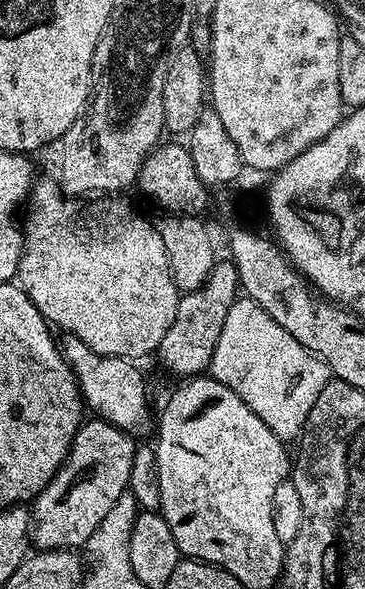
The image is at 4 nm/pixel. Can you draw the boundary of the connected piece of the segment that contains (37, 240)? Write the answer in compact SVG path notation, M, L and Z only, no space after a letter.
M38 178L33 184L32 191L29 192L27 206L24 208L26 211L25 223L23 222L23 246L16 278L19 280L21 290L27 293L27 297L35 305L35 309L39 309L39 313L44 317L46 323L54 328L62 327L62 332L79 337L79 341L83 341L83 345L95 349L95 353L100 355L141 361L144 355L152 356L163 341L163 337L167 337L167 329L171 329L171 321L175 321L179 292L171 277L167 249L163 249L163 237L159 237L156 226L152 222L149 224L139 212L132 211L127 204L120 203L117 199L120 198L74 197L61 190L60 182L56 178Z

